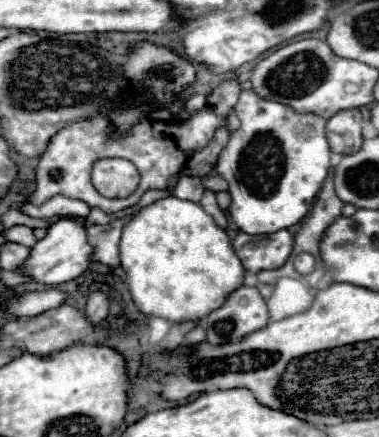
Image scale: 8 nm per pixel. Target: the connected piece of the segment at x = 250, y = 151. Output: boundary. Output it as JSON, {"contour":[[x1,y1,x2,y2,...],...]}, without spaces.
{"contour":[[243,91,235,113,241,121,239,129,231,131,229,143,223,147,215,171,227,181,231,205,229,215,233,223,249,235,269,235,273,231,289,229,297,225,309,211,311,201,319,193,327,173,329,173,329,145,325,139,325,119,313,113,297,113,293,107,285,107,285,103,273,103,269,99,261,99,255,91]]}

